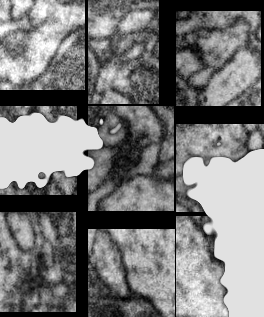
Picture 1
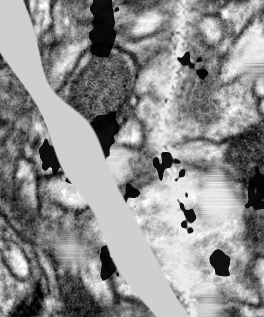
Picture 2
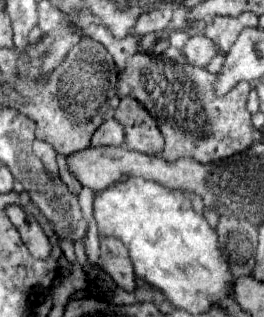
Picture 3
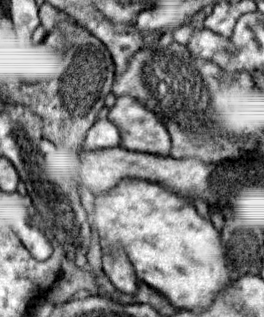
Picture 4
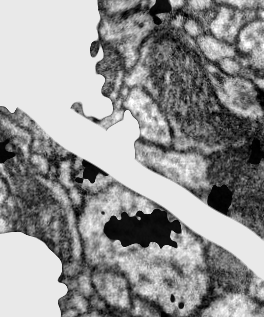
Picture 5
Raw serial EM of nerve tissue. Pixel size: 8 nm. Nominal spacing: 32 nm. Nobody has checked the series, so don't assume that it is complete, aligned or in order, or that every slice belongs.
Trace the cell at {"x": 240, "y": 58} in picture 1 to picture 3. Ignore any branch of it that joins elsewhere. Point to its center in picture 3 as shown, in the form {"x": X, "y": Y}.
{"x": 256, "y": 52}

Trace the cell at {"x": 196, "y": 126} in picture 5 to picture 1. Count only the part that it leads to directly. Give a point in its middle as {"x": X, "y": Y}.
{"x": 196, "y": 148}

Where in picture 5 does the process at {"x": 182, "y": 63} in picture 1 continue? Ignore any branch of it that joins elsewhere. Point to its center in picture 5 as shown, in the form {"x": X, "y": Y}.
{"x": 212, "y": 49}

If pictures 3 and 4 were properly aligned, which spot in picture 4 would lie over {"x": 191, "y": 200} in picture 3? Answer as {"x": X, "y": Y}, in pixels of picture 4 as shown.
{"x": 195, "y": 198}

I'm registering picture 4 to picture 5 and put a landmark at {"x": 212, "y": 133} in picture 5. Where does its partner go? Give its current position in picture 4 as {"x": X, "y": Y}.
{"x": 210, "y": 144}

